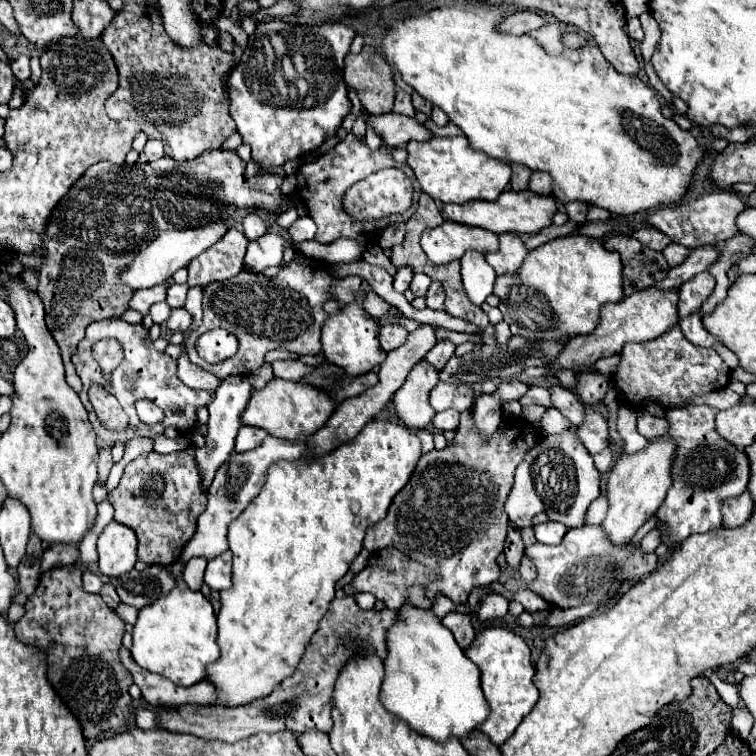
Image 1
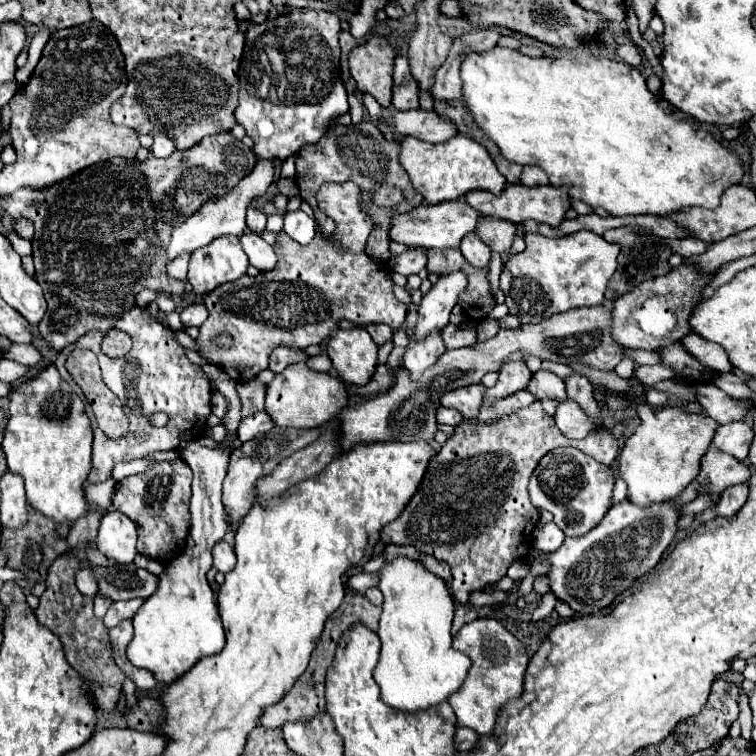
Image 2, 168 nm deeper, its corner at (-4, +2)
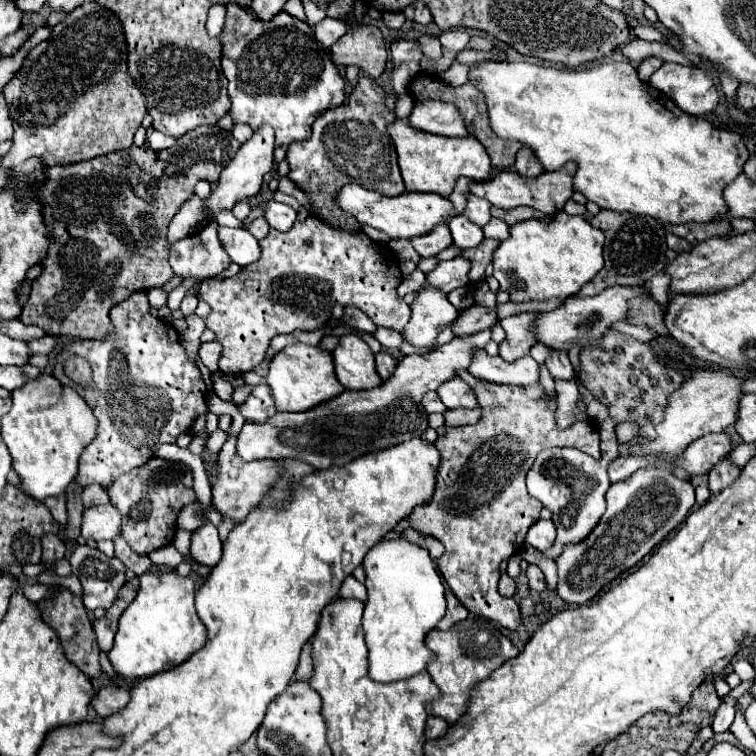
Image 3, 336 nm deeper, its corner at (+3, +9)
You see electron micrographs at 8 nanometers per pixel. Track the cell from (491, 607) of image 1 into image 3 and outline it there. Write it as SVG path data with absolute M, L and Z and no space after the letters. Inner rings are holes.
M608 418L603 425L599 427L599 435L602 437L600 461L592 459L590 455L570 449L570 447L552 447L544 449L534 467L528 471L526 485L532 497L540 499L546 509L552 511L552 521L556 525L557 536L553 545L546 550L546 557L556 559L562 553L562 547L566 543L580 543L590 535L590 531L598 525L600 517L606 511L606 501L604 495L610 487L610 479L606 473L608 461L612 461L616 455L619 455L619 445L616 443L616 433L614 433L616 423Z

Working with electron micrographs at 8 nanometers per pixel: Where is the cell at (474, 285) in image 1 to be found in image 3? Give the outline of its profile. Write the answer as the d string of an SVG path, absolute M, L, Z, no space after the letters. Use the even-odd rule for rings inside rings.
M458 215L458 217L450 219L448 227L450 227L450 231L452 231L454 245L460 247L460 249L476 247L476 245L484 239L482 229L480 229L476 223L470 223L470 219L466 219L464 215Z

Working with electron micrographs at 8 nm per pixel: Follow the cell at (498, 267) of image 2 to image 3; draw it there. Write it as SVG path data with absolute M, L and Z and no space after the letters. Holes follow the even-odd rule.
M492 218L491 221L483 227L486 238L498 239L504 241L510 236L509 225L498 218Z

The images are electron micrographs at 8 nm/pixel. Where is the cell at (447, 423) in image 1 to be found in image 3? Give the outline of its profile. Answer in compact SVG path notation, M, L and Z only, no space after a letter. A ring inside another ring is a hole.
M428 391L424 397L422 397L422 407L426 409L426 413L444 413L446 407L444 403L438 399L436 391Z

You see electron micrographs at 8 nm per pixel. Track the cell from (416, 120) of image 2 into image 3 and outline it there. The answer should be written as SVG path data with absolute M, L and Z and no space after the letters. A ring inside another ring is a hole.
M422 101L416 103L408 121L426 133L446 135L446 137L466 137L466 125L460 111L444 101Z

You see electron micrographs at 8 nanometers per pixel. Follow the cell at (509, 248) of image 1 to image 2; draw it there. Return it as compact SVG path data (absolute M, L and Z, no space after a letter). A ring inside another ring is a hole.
M481 216L477 230L475 230L475 234L491 248L491 252L497 252L499 256L511 250L515 232L517 232L517 226L513 222L485 218L485 216Z

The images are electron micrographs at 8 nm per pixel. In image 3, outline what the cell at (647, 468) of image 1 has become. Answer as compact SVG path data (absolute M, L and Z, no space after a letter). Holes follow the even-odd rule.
M696 369L688 381L682 383L678 391L674 391L668 399L664 409L664 421L656 427L658 437L652 443L640 441L632 445L632 455L644 453L666 453L670 459L682 455L682 451L702 435L724 431L728 425L736 421L738 413L738 399L742 397L742 379L728 375L724 371L710 371L710 369Z

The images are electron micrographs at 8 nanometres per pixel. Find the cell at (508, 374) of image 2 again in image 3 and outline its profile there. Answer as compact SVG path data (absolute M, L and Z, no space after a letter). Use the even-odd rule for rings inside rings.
M520 313L500 321L502 329L506 331L506 339L500 343L502 359L514 361L528 355L530 347L536 343L534 333L530 331L530 323L534 323L534 315L538 313Z

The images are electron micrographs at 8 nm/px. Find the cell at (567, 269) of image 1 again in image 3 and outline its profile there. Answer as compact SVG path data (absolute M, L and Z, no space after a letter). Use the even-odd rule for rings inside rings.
M558 211L552 215L554 221L538 221L538 219L528 219L522 223L512 225L510 237L498 245L494 251L494 277L500 283L502 291L510 293L512 301L528 301L528 299L550 299L550 297L560 297L566 299L574 293L580 291L582 285L586 285L604 265L602 259L602 247L604 247L604 233L600 229L594 229L584 217L574 217L568 215L566 211Z

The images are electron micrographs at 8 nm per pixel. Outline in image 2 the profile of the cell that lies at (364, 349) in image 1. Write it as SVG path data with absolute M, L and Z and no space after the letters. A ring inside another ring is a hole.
M355 326L351 330L333 332L327 354L337 370L339 378L349 384L367 384L377 366L379 346L373 342L371 334Z

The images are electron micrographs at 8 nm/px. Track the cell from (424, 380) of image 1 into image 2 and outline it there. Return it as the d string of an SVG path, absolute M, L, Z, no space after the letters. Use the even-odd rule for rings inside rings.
M439 332L429 334L423 342L417 342L415 346L411 344L409 350L405 352L403 360L405 360L405 368L411 372L413 382L419 382L421 374L427 368L431 368L443 352L445 352L445 344L443 344Z

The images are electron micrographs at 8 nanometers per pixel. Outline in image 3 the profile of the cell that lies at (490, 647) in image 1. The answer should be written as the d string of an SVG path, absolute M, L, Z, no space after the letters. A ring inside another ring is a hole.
M468 615L462 623L454 623L454 627L450 627L448 631L440 631L440 629L430 631L430 635L426 635L426 647L434 651L436 659L434 663L430 663L428 673L432 675L434 683L440 689L440 699L430 701L426 705L426 711L430 715L438 715L446 719L450 725L462 717L472 685L486 679L506 659L518 655L518 649L510 643L506 635L500 633L500 629L496 629L492 621L474 615Z

